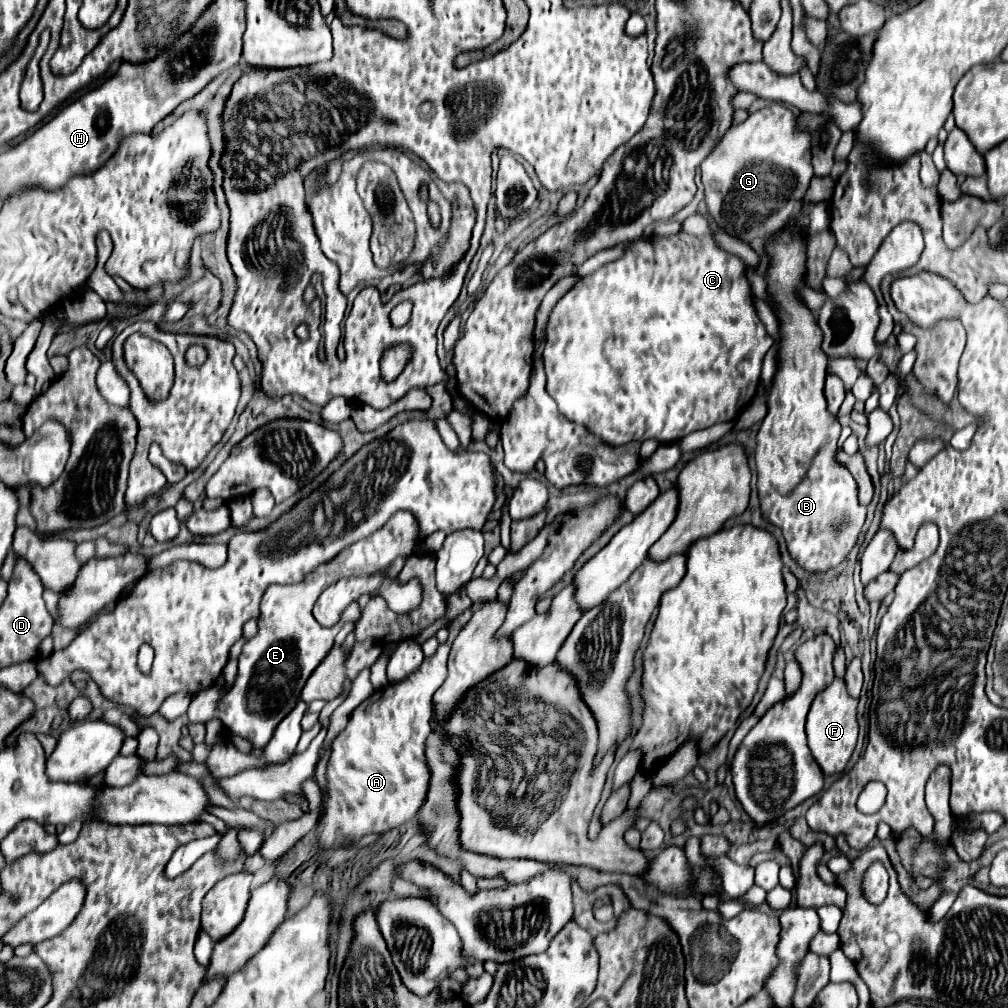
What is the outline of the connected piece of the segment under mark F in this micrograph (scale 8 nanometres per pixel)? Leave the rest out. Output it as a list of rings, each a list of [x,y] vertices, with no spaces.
[[[836,678],[812,702],[812,708],[806,720],[806,736],[808,736],[808,746],[812,750],[812,756],[824,774],[840,774],[854,752],[856,738],[858,738],[856,706],[858,706],[858,700],[854,700],[846,692],[846,684],[840,678]]]

